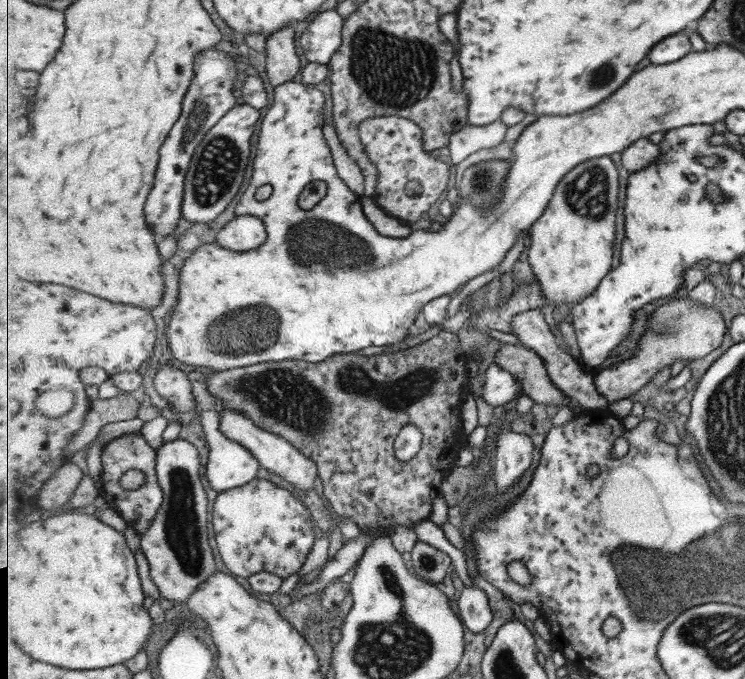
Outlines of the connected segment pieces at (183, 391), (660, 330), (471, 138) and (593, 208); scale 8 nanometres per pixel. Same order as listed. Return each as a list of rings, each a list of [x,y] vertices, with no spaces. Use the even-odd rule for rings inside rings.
[[[172,363],[159,365],[153,383],[156,392],[177,412],[193,411],[193,386],[183,370],[175,368]]]
[[[688,296],[673,300],[671,304],[660,306],[646,322],[645,332],[639,341],[639,350],[629,359],[619,361],[594,374],[597,390],[608,396],[608,402],[629,398],[641,390],[661,368],[671,366],[676,360],[691,362],[703,358],[723,344],[727,334],[727,324],[719,309],[693,305]]]
[[[499,119],[487,126],[469,124],[460,131],[454,132],[451,134],[452,139],[447,144],[451,164],[456,166],[474,152],[496,147],[506,139],[509,130],[510,127]]]
[[[611,156],[579,164],[561,180],[549,212],[537,220],[529,234],[528,262],[549,303],[576,306],[593,295],[613,270],[617,210],[619,172]]]

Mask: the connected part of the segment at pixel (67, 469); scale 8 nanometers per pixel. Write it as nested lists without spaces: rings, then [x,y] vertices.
[[[65,463],[55,474],[43,485],[36,503],[36,507],[47,510],[57,510],[65,502],[71,500],[79,483],[84,479],[85,472],[74,464]]]

